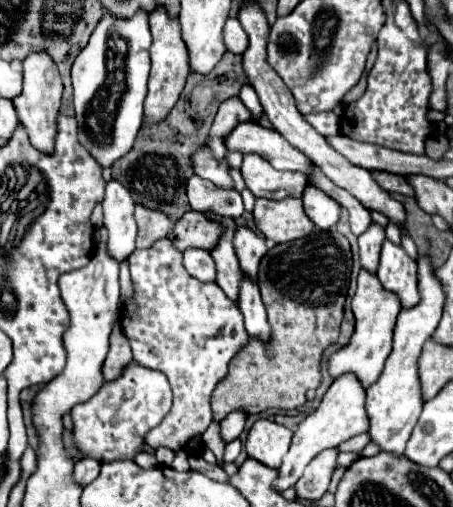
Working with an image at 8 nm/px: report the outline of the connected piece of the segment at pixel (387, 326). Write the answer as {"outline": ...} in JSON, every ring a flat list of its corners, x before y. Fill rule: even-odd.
{"outline":[[361,270,359,278,357,278,357,292,351,300,351,308,355,314,355,332,351,336,351,342,347,346,343,346,341,350,337,350,335,354,331,354,327,366,329,366,329,372,333,378,337,378,345,372,353,372,367,388,379,378,383,364,391,352,393,328,395,328,395,318,401,310,401,302,397,300,397,296,391,290,385,290,381,286,381,282,375,274]]}

